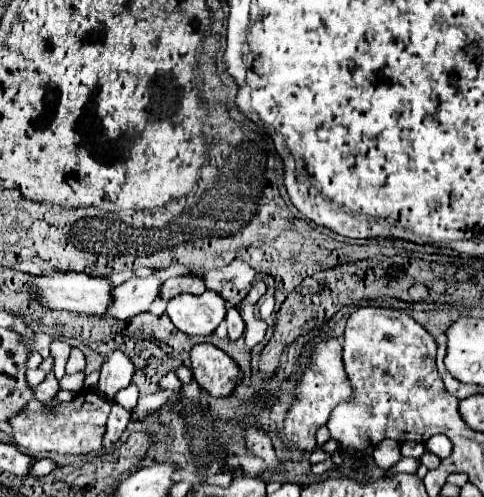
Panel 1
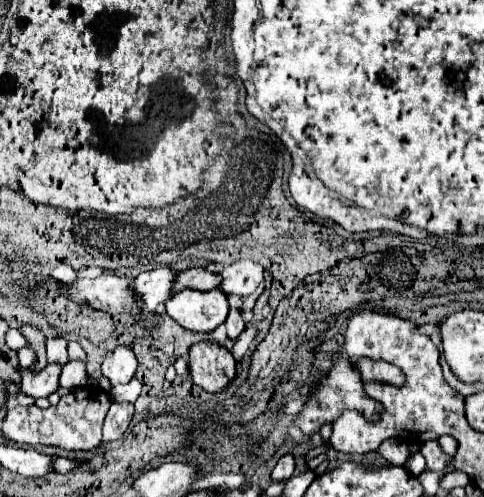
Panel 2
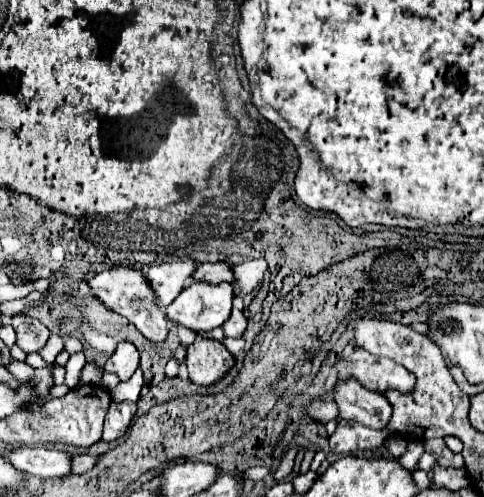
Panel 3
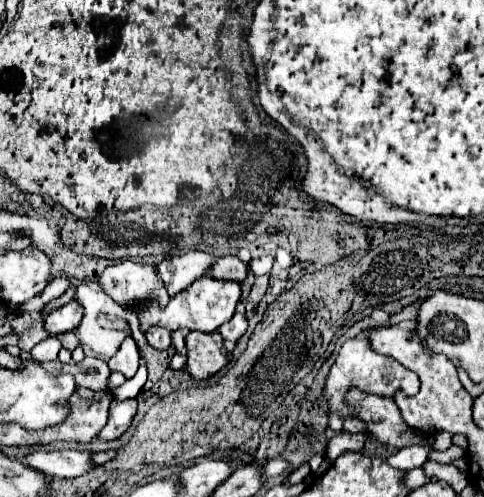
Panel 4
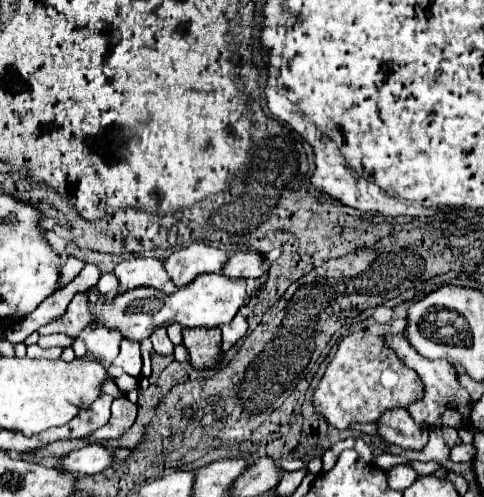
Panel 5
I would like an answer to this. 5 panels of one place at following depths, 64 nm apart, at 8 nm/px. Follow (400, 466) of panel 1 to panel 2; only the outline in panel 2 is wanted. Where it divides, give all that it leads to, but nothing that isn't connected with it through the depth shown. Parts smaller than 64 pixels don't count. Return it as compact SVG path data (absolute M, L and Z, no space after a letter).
M419 452L408 458L403 466L412 475L418 476L426 469L426 461L422 454Z

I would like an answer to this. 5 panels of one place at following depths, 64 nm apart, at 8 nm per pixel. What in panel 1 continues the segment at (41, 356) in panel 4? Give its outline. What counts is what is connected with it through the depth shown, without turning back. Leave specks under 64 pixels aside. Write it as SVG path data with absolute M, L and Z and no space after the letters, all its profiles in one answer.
M52 340L50 344L50 354L54 356L56 364L54 364L54 376L60 380L64 376L64 366L66 366L66 360L70 356L70 346L66 342L60 342L60 340Z

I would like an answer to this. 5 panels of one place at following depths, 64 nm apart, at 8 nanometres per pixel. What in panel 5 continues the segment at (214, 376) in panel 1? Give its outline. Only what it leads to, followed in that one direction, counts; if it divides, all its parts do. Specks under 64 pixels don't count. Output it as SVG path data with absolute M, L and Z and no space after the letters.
M184 328L184 346L190 354L190 364L194 370L216 368L222 360L222 338L220 328Z

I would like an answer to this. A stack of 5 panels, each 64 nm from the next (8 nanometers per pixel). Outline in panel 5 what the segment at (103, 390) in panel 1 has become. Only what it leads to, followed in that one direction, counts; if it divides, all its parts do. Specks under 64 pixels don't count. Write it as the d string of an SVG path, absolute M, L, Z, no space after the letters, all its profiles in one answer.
M124 338L120 344L120 354L112 362L114 366L120 366L126 374L138 376L142 368L142 354L140 354L140 344L136 340Z

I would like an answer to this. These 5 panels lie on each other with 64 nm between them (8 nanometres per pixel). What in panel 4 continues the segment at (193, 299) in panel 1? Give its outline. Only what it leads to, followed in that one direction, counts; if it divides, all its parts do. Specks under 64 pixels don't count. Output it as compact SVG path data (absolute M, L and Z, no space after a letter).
M202 276L190 288L176 294L168 306L158 314L158 326L166 326L170 330L188 328L200 332L214 332L222 324L226 324L234 316L234 308L240 300L240 284L228 280L214 280L210 276Z

